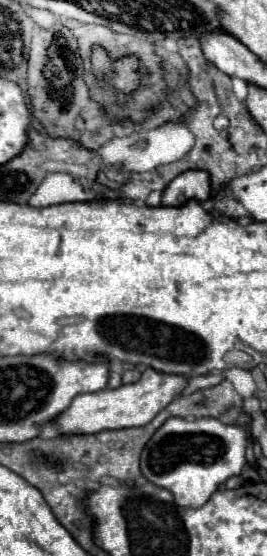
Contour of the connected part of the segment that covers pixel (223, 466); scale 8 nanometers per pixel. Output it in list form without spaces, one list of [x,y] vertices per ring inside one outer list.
[[[171,416],[151,436],[141,454],[143,476],[173,492],[175,502],[189,508],[199,508],[227,478],[241,474],[245,466],[247,436],[241,426],[227,426],[217,418],[187,420]]]

